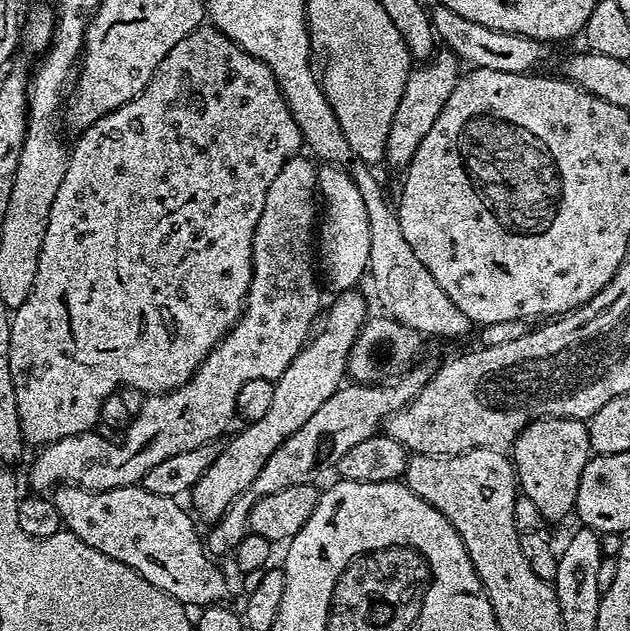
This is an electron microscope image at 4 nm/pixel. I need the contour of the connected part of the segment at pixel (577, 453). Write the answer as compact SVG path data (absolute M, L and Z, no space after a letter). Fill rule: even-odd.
M537 418L520 431L520 436L510 446L510 459L516 470L519 491L534 506L538 506L545 521L560 520L576 507L576 495L582 487L582 477L590 463L592 444L588 440L588 425L583 420L557 420Z

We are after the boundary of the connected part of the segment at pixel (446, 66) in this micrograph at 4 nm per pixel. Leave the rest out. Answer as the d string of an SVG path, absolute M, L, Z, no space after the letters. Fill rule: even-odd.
M440 50L432 59L413 67L408 74L408 81L403 88L403 96L392 115L390 134L387 136L387 150L385 161L394 167L403 169L412 161L422 139L430 132L438 114L453 93L456 81L462 75L462 64L455 53L449 50Z

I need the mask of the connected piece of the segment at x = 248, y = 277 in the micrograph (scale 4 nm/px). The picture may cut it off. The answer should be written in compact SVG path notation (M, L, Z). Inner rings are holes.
M201 26L190 34L186 34L186 38L182 38L182 42L178 42L178 46L174 46L174 50L170 50L170 54L166 54L162 58L162 62L156 67L156 72L150 78L150 82L133 100L118 106L112 112L107 112L101 120L83 129L79 136L80 141L72 148L72 157L70 155L67 157L62 186L58 186L58 194L50 206L50 218L48 219L42 250L38 258L38 270L34 274L34 286L30 290L26 302L22 302L22 306L15 309L14 315L11 317L12 329L10 330L10 342L8 343L8 365L12 371L14 394L18 402L20 429L25 441L29 445L36 444L35 446L53 444L54 441L61 440L67 436L93 431L97 427L95 424L99 425L101 423L100 411L106 402L106 398L119 389L116 388L119 384L125 384L128 388L137 388L138 391L144 392L143 394L171 392L173 388L181 388L198 371L201 364L213 355L214 349L223 340L224 335L236 325L237 320L240 319L244 311L244 301L248 298L250 282L252 281L252 239L256 233L258 218L262 214L262 206L266 202L266 190L270 190L270 182L274 182L274 178L278 178L284 163L287 160L291 160L302 148L300 131L290 114L288 103L284 101L284 95L281 94L280 88L276 84L274 74L261 60L255 60L253 56L246 54L233 40L226 38L217 28L211 26Z

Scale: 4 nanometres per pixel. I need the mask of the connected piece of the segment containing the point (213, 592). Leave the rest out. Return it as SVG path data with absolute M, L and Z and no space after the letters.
M140 484L111 488L109 492L92 492L89 488L79 486L60 486L51 493L50 499L56 503L63 527L67 531L86 542L86 546L96 548L102 554L134 569L141 578L150 582L150 586L162 590L171 599L179 600L185 606L211 606L225 599L223 596L228 592L228 580L224 577L223 570L212 564L213 557L206 551L201 535L200 538L196 535L188 518L189 511L186 508L184 510L179 499L150 494L150 490Z

